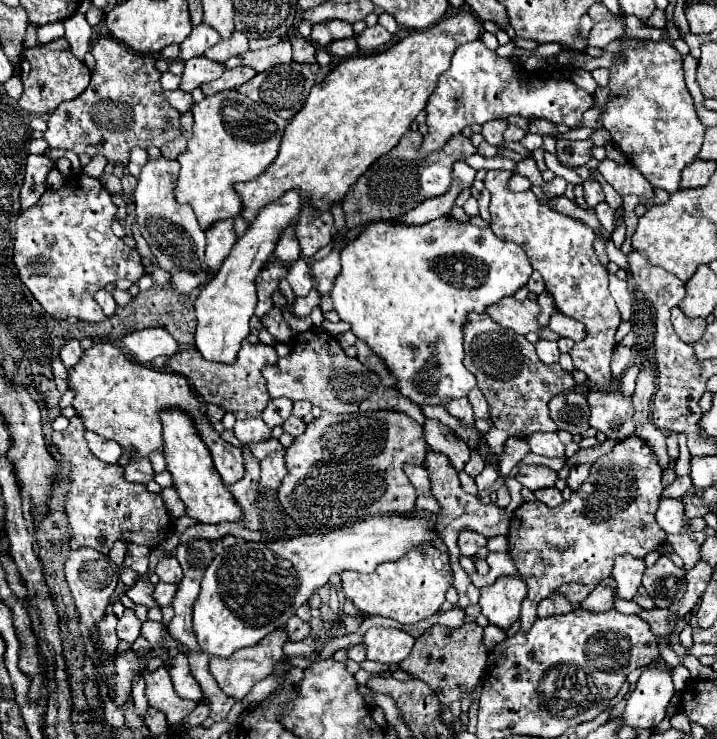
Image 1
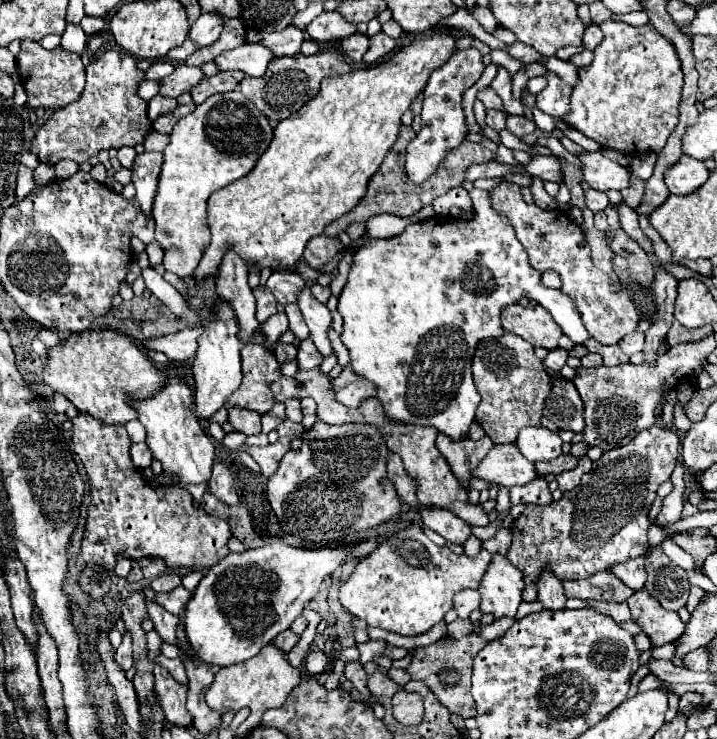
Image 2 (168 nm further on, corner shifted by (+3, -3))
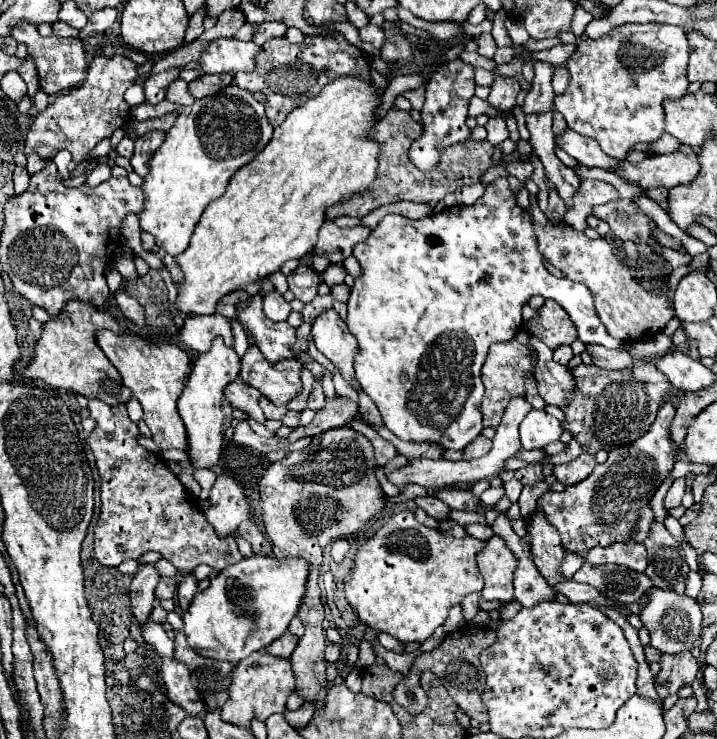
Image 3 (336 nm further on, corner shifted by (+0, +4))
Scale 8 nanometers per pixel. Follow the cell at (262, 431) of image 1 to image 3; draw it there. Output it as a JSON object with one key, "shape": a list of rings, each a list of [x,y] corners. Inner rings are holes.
{"shape":[[[238,378],[238,380],[230,382],[228,388],[224,388],[224,394],[226,394],[226,398],[228,398],[228,402],[232,404],[234,410],[242,410],[248,418],[252,418],[252,420],[256,420],[260,424],[266,422],[266,418],[262,414],[262,408],[258,404],[262,394],[256,388],[248,386],[246,382],[242,382]]]}

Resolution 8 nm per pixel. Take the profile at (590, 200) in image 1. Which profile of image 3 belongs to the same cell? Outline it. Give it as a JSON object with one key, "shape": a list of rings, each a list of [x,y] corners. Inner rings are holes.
{"shape":[[[584,178],[580,180],[580,192],[576,192],[572,208],[568,208],[568,212],[564,214],[564,222],[576,230],[584,230],[586,218],[592,214],[592,208],[610,200],[618,200],[618,192],[612,184]]]}

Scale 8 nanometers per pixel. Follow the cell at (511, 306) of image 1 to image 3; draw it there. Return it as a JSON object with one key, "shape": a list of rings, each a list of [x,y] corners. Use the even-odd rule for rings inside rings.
{"shape":[[[546,300],[544,306],[536,310],[536,316],[526,322],[526,330],[536,332],[536,336],[540,336],[552,350],[576,340],[576,328],[568,314],[552,300]]]}

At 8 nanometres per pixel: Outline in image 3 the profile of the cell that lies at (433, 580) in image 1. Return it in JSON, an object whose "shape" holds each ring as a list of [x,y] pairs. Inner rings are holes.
{"shape":[[[412,512],[394,514],[364,546],[358,548],[354,558],[354,570],[346,582],[346,600],[356,610],[358,618],[374,630],[392,634],[400,642],[424,642],[432,632],[444,624],[452,606],[460,604],[470,592],[480,592],[484,580],[476,566],[476,554],[484,548],[484,540],[466,536],[452,538],[440,530],[422,526]]]}

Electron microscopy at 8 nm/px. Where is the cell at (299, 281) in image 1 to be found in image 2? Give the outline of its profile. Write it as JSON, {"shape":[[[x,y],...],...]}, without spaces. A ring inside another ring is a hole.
{"shape":[[[305,287],[305,291],[301,291],[301,299],[297,301],[297,305],[299,305],[301,313],[303,313],[305,323],[307,323],[309,329],[311,329],[311,339],[313,339],[315,349],[317,349],[323,357],[333,355],[333,347],[331,347],[331,341],[329,341],[329,335],[327,335],[333,319],[331,319],[331,311],[327,309],[327,305],[319,303],[319,301],[311,295],[309,287]]]}

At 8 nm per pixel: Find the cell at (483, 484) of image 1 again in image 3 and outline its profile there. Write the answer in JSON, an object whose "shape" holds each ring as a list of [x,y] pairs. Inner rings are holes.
{"shape":[[[490,486],[490,488],[480,496],[480,500],[482,500],[486,506],[494,506],[502,496],[504,496],[504,490],[502,490],[502,488],[492,488],[492,486]]]}

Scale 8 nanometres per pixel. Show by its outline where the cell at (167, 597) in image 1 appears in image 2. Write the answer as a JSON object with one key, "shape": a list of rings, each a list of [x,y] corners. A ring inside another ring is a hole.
{"shape":[[[179,585],[173,591],[169,591],[167,595],[157,595],[157,603],[163,605],[173,615],[181,615],[189,597],[191,597],[191,593],[183,585]]]}

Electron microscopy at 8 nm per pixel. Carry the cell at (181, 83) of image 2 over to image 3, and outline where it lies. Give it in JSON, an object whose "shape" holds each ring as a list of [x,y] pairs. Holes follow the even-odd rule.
{"shape":[[[168,68],[164,72],[152,74],[146,78],[144,82],[144,92],[146,92],[146,102],[150,104],[158,104],[160,100],[166,98],[166,88],[178,80],[182,68]]]}

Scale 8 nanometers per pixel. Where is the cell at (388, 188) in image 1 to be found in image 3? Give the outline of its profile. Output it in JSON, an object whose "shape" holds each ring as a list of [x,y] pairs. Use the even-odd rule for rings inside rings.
{"shape":[[[390,108],[388,114],[374,126],[374,130],[370,132],[374,136],[374,140],[378,140],[382,144],[380,150],[380,166],[378,166],[378,176],[376,182],[372,184],[372,188],[368,188],[362,194],[352,196],[346,204],[338,204],[332,206],[328,210],[328,220],[334,220],[338,216],[354,216],[354,218],[364,218],[368,212],[392,204],[392,202],[440,202],[446,194],[466,186],[466,184],[474,184],[480,180],[480,174],[486,172],[492,166],[492,152],[494,146],[488,144],[486,140],[466,140],[460,144],[450,146],[438,166],[432,172],[420,172],[410,160],[408,160],[408,148],[414,142],[414,138],[418,138],[422,134],[422,126],[420,122],[414,122],[412,116],[408,112],[402,112],[398,108]]]}

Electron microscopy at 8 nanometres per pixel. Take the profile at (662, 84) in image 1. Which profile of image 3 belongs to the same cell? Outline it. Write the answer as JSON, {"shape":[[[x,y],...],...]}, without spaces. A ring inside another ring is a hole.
{"shape":[[[630,22],[602,38],[584,40],[566,62],[570,84],[564,94],[556,96],[554,108],[564,116],[568,128],[596,140],[608,156],[624,160],[634,144],[650,144],[664,134],[662,102],[678,100],[688,90],[688,50],[680,26],[656,22]]]}

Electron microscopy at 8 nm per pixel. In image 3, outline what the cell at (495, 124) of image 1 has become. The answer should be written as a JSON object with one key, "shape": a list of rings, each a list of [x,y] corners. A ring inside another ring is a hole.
{"shape":[[[496,78],[490,88],[488,104],[498,112],[508,112],[514,108],[518,92],[520,92],[520,86],[514,78]]]}

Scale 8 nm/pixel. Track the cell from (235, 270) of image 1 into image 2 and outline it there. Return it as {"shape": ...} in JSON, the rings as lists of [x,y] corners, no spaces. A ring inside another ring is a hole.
{"shape":[[[215,305],[217,321],[209,323],[199,337],[199,349],[193,359],[191,371],[195,379],[195,413],[199,419],[209,421],[217,409],[221,409],[227,397],[241,385],[241,343],[237,339],[237,321],[233,319],[233,311],[229,305]]]}

